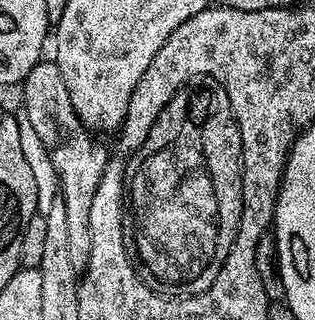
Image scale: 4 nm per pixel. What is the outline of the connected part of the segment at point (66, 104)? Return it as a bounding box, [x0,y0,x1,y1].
[21,61,107,272]

